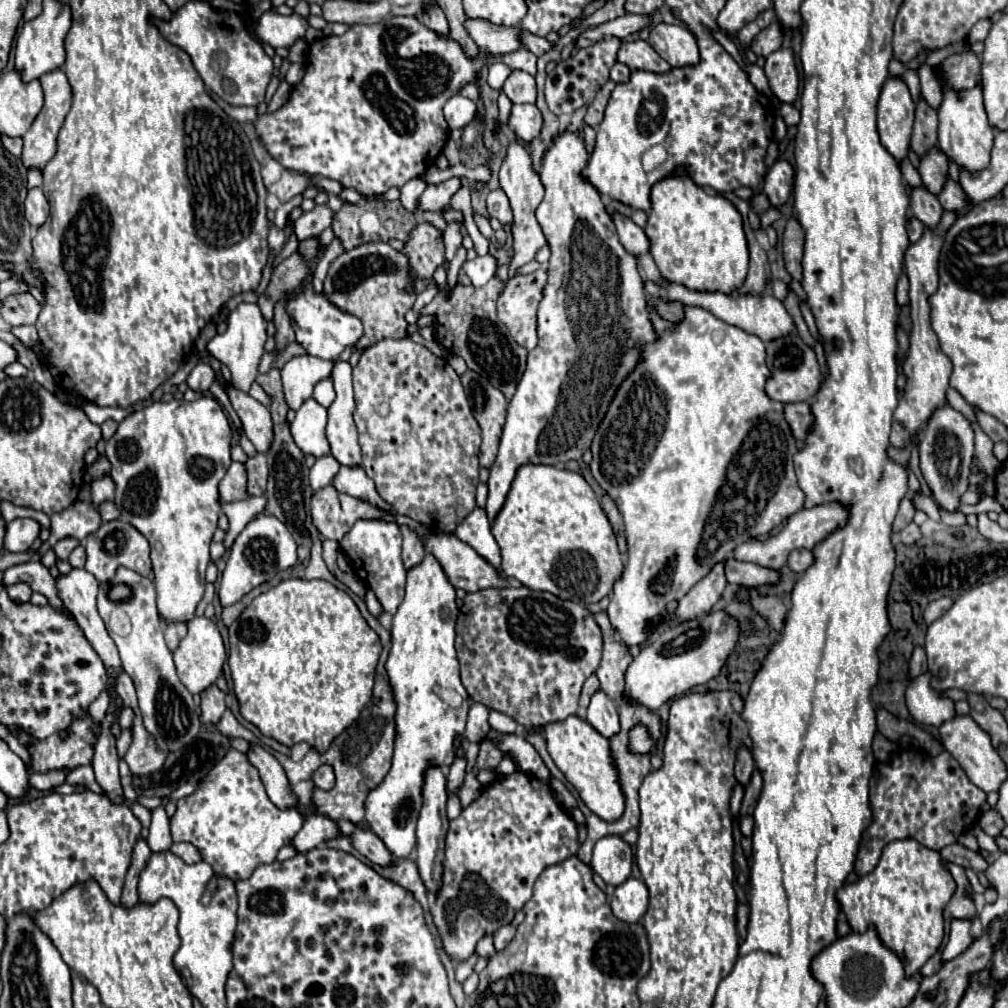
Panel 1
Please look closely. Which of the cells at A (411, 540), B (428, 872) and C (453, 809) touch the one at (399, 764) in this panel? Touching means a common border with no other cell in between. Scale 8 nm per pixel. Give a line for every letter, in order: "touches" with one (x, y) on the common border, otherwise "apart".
A: touches (417, 562)
B: touches (421, 799)
C: apart

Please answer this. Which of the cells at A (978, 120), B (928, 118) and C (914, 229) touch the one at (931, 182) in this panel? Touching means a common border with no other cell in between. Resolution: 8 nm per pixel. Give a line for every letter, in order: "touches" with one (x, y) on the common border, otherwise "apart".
A: touches (942, 151)
B: touches (927, 149)
C: apart

